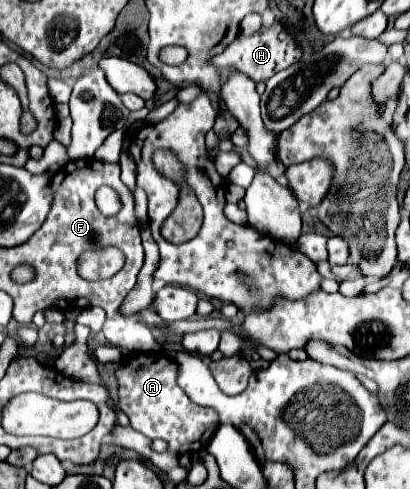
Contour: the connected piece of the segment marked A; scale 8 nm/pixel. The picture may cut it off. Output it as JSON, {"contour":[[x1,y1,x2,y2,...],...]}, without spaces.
{"contour":[[138,353,128,357,116,371,120,409,128,415,132,429,150,439,164,439,170,453,184,455,200,447,204,435,204,449,218,429,218,415,214,409,194,405,178,385,178,365,172,357,162,353]]}

